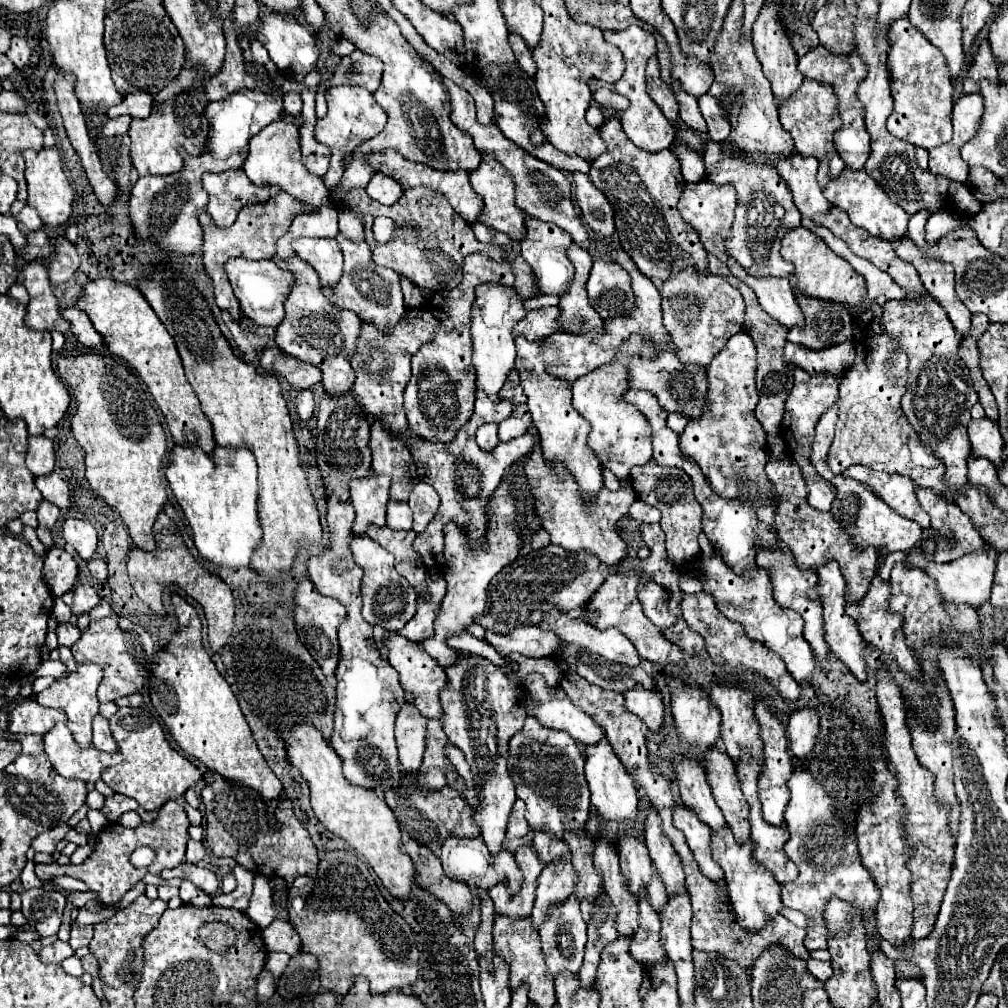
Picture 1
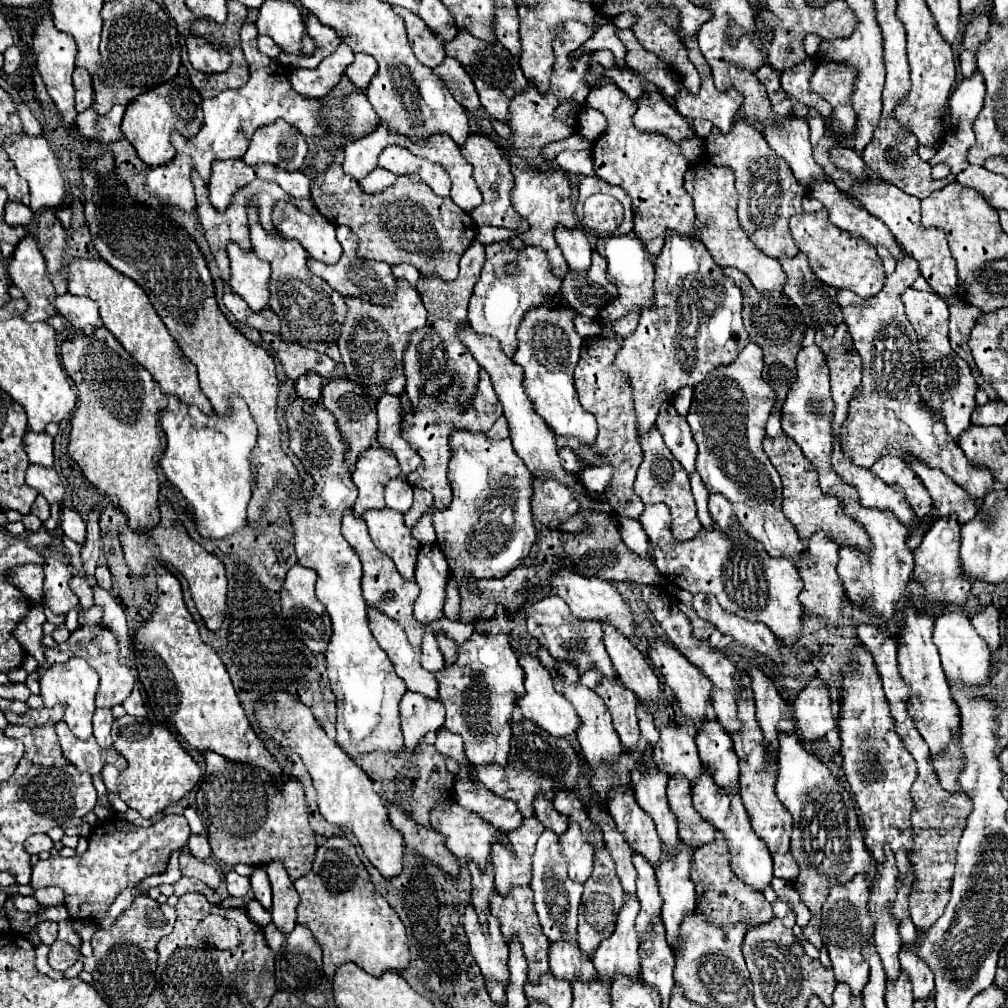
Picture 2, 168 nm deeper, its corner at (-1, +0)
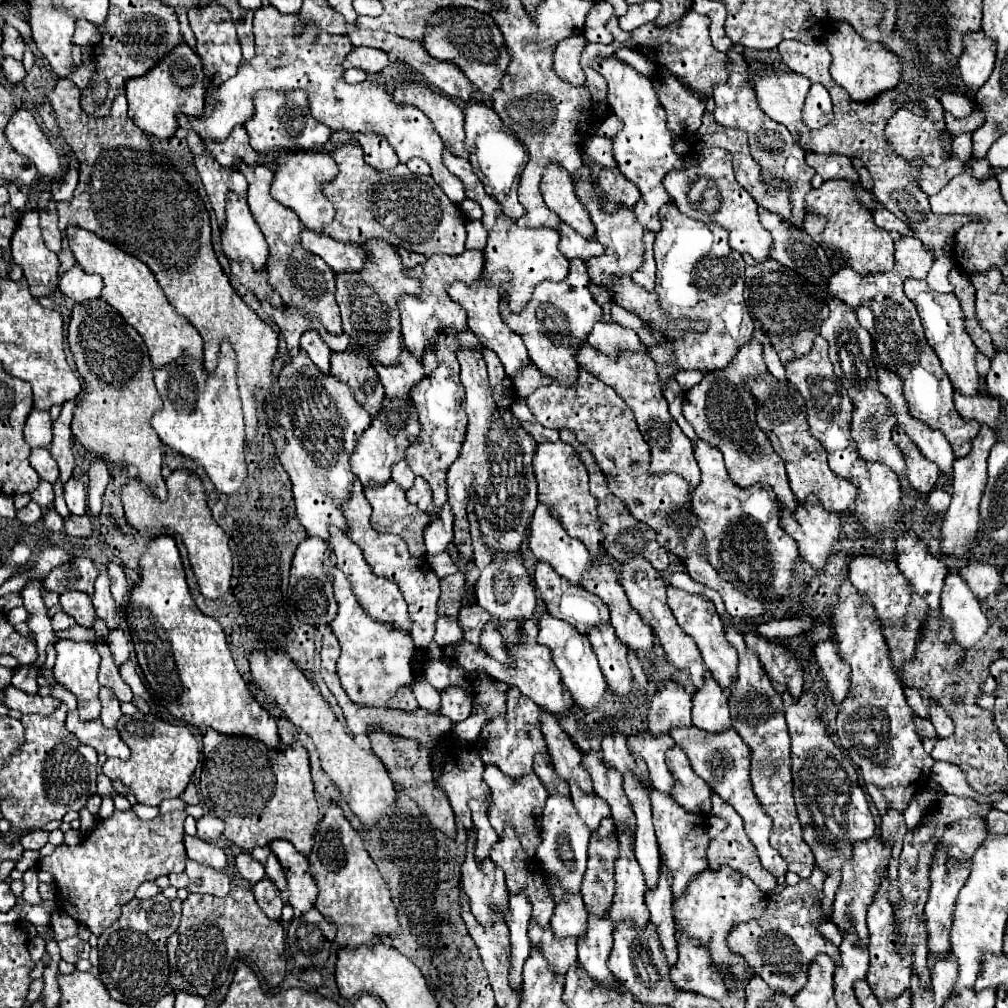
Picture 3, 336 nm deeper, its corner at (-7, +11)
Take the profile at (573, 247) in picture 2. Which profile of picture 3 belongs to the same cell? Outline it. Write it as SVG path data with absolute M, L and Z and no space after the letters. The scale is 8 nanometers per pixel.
M549 164L543 172L541 192L549 210L553 210L563 222L575 228L583 238L587 240L593 238L595 226L589 218L589 212L575 196L575 188L573 182L569 180L569 172L565 172L559 164Z

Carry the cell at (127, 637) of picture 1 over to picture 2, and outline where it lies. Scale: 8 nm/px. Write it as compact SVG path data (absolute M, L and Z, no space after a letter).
M81 625L77 631L71 633L69 641L69 651L73 657L83 657L91 667L97 667L97 673L101 677L101 685L97 691L97 707L113 707L123 703L135 685L135 677L129 665L119 663L119 641L115 633L103 625Z

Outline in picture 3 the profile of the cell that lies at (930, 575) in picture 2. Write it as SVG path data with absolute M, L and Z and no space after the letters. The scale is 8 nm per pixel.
M981 426L979 436L973 440L971 452L963 458L957 458L953 464L953 500L949 510L945 512L943 518L943 526L941 526L941 548L945 554L953 554L957 558L961 558L967 550L969 544L975 540L975 532L979 526L979 502L987 484L987 458L989 452L993 448L993 444L999 440L999 434L989 428L989 426Z

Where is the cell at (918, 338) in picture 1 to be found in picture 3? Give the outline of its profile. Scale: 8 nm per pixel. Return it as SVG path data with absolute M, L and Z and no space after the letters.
M909 278L903 284L903 292L915 304L915 308L919 312L919 318L923 322L923 328L925 328L927 344L935 350L937 358L941 360L941 366L949 372L949 378L953 380L953 386L959 392L963 392L965 396L975 394L977 388L979 388L979 374L975 370L977 348L975 348L973 340L969 338L969 334L965 330L965 324L963 324L965 316L963 316L963 310L961 310L961 304L959 304L957 296L935 292L935 290L929 288L929 284L925 280L915 280L915 278Z

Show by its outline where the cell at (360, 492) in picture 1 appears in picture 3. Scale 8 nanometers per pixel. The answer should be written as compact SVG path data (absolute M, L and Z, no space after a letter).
M385 398L381 402L381 410L371 420L371 426L363 432L363 436L357 440L355 450L351 452L349 458L351 472L361 480L363 486L367 486L371 480L379 484L387 482L391 478L389 476L391 466L405 456L405 450L415 442L419 432L421 432L421 424L419 424L419 414L415 404L411 400Z

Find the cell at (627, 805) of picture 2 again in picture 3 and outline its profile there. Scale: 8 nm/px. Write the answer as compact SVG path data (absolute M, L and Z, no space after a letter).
M607 732L601 740L601 752L603 752L603 760L617 768L621 774L625 774L627 770L631 770L633 774L637 774L643 782L649 782L649 772L647 766L643 764L643 760L635 758L631 754L631 750L627 748L625 736L619 732Z

